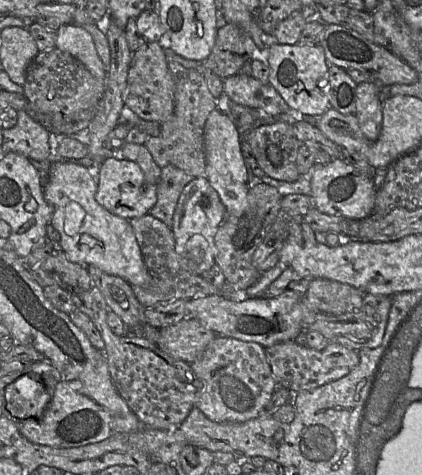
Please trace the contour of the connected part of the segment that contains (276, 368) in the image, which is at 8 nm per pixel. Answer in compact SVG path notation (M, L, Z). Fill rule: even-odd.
M295 340L280 342L265 349L277 385L293 393L314 389L337 380L348 374L359 363L357 351L336 342L330 342L320 351L299 345Z

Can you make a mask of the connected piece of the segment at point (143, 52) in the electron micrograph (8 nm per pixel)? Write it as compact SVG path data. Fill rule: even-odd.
M149 42L134 53L129 69L125 105L139 118L160 124L167 121L174 109L174 82L168 68L168 61L158 42Z

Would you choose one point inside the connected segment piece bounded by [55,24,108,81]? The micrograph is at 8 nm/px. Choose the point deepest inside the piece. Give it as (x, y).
(74, 39)

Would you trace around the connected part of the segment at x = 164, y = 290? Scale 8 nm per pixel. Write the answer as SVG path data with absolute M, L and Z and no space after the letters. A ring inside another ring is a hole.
M146 214L141 217L130 219L129 222L133 228L134 234L141 250L143 261L150 275L149 285L131 285L136 298L145 308L165 305L176 300L190 300L196 297L203 297L215 294L237 296L234 294L230 294L229 291L219 290L210 282L208 282L203 276L192 273L186 265L186 261L180 255L178 255L175 250L175 238L172 229L164 224L162 221L151 216L150 214Z

